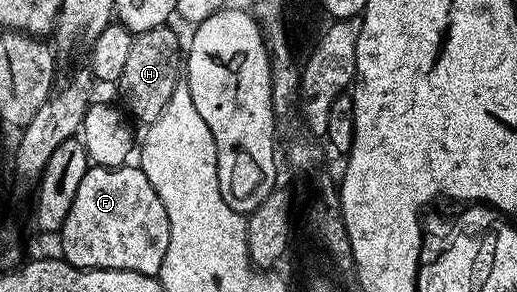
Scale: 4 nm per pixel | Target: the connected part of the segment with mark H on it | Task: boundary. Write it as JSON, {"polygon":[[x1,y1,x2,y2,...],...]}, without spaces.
{"polygon":[[172,25,139,32,132,40,130,54,118,84,121,99,119,102,123,110,137,124,140,122,141,125,147,125,158,121,158,117,162,117,162,109,166,109,166,105,170,102,170,97,174,97,174,89,181,86,181,83,182,39,180,43]]}

